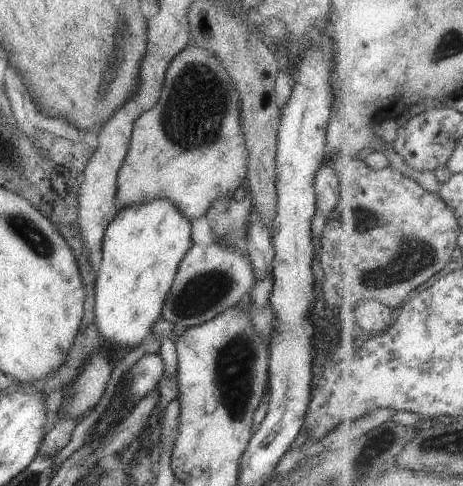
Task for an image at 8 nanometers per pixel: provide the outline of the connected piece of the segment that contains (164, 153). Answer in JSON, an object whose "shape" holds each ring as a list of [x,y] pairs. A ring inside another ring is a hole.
{"shape":[[[187,43],[168,63],[157,103],[133,121],[127,153],[116,175],[116,195],[121,201],[119,209],[153,198],[167,198],[191,221],[204,215],[215,198],[231,198],[233,191],[245,183],[247,156],[235,84],[215,54]]]}

